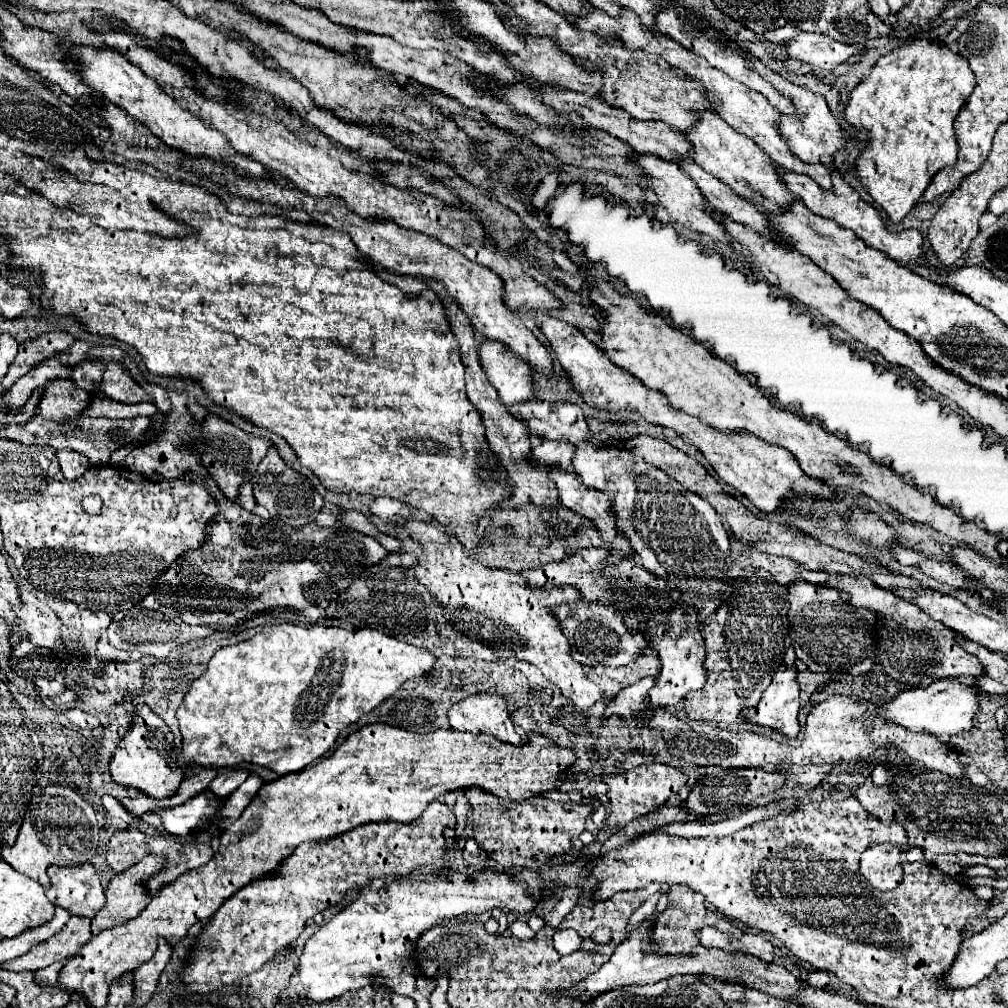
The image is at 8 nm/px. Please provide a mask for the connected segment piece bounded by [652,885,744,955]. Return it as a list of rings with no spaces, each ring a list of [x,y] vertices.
[[[672,885],[670,891],[668,891],[668,899],[670,899],[670,907],[656,919],[656,925],[654,925],[652,949],[660,955],[690,953],[694,947],[700,945],[698,933],[706,925],[712,925],[720,931],[738,931],[738,939],[744,935],[744,931],[734,921],[728,921],[728,917],[724,917],[722,913],[716,913],[716,911],[708,909],[706,901],[704,901],[704,895],[692,893],[692,889],[688,889],[686,885]]]

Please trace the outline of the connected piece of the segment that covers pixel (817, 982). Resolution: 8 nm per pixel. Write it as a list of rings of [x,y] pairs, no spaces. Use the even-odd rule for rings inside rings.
[[[820,970],[811,972],[808,976],[808,984],[815,990],[825,989],[829,984],[829,975]]]

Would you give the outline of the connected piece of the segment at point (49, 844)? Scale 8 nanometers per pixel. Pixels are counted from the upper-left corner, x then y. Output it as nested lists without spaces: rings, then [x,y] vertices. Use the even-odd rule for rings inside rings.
[[[48,783],[34,793],[18,831],[18,839],[14,845],[2,847],[2,857],[16,871],[32,877],[40,885],[50,885],[50,877],[46,875],[50,865],[86,863],[96,855],[98,843],[100,827],[94,807],[76,789],[60,783]]]

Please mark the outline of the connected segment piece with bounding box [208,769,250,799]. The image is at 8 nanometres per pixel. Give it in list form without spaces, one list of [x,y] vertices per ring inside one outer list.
[[[226,769],[226,771],[222,771],[210,785],[208,785],[208,789],[214,793],[214,795],[218,795],[218,797],[228,797],[246,777],[248,777],[250,773],[246,771],[246,769]]]

